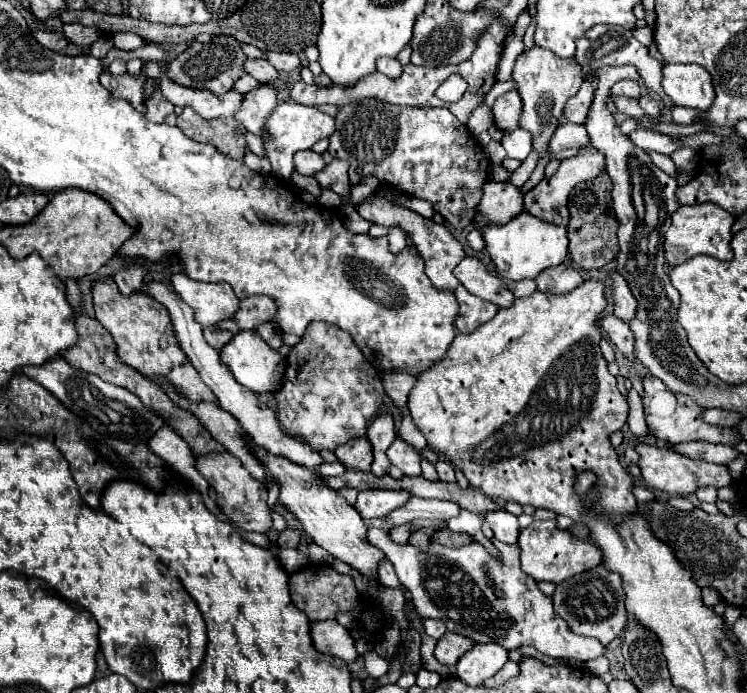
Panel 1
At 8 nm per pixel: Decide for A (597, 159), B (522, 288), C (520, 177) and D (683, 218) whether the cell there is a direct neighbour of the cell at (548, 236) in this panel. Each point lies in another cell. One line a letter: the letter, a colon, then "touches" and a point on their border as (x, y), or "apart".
A: touches (543, 219)
B: touches (525, 279)
C: apart
D: apart

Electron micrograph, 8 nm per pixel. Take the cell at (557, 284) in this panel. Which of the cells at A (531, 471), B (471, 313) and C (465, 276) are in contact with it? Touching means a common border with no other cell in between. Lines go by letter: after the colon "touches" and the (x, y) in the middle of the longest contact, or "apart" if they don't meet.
A: touches (559, 295)
B: apart
C: apart

